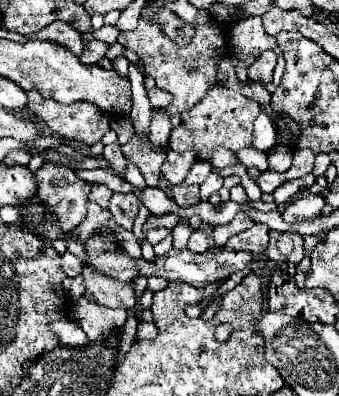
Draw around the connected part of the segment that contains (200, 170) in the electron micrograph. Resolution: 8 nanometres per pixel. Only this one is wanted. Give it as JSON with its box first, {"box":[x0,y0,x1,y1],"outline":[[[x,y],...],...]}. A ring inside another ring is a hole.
{"box":[185,162,211,184],"outline":[[[195,162],[193,168],[187,174],[185,184],[201,184],[209,174],[211,174],[211,164],[207,164],[207,162]]]}

